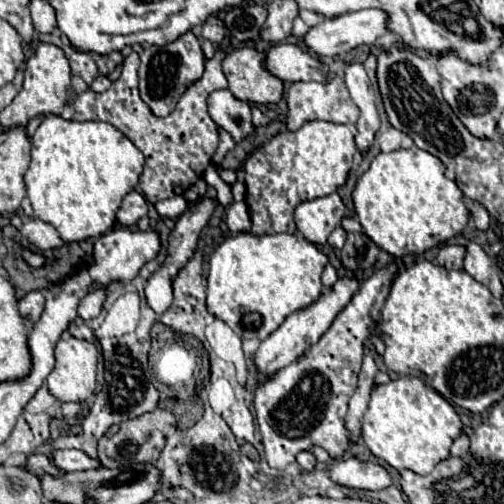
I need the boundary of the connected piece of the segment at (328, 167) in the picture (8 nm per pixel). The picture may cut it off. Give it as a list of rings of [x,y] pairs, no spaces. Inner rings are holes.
[[[310,121],[298,131],[284,131],[256,149],[246,165],[246,203],[252,209],[252,233],[294,233],[294,207],[300,201],[326,197],[344,185],[356,153],[354,127],[328,121]]]

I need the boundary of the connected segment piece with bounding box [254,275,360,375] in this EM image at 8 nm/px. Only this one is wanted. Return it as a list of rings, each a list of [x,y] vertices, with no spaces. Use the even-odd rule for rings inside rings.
[[[340,277],[332,289],[328,293],[322,293],[312,305],[304,307],[304,309],[298,309],[296,313],[292,313],[268,339],[262,341],[260,349],[256,351],[256,357],[254,357],[254,363],[258,367],[260,373],[274,373],[282,367],[286,367],[288,363],[296,361],[310,345],[314,345],[320,335],[324,335],[324,331],[328,331],[328,327],[332,325],[332,321],[336,319],[336,315],[350,303],[352,295],[358,291],[360,287],[360,281],[356,277]]]

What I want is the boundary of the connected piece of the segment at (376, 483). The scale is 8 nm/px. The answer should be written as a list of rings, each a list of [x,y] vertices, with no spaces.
[[[356,457],[334,461],[328,469],[328,477],[350,489],[384,489],[392,485],[390,475],[378,463],[358,461]]]

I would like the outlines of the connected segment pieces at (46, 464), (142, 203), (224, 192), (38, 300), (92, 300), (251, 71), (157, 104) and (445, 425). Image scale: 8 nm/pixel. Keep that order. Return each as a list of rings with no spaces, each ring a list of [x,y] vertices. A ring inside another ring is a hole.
[[[30,455],[28,461],[26,461],[26,469],[32,471],[32,473],[40,473],[40,471],[46,471],[50,475],[60,475],[62,471],[58,467],[54,467],[54,463],[46,457],[46,455]]]
[[[132,191],[124,197],[122,207],[116,213],[116,221],[124,227],[134,227],[136,221],[140,217],[144,217],[148,213],[148,201],[144,199],[144,195],[140,191]]]
[[[208,183],[210,187],[216,189],[216,199],[220,205],[230,205],[232,203],[232,189],[228,183]]]
[[[32,291],[18,302],[18,307],[24,319],[36,323],[44,311],[44,295],[40,291]]]
[[[98,289],[98,291],[94,291],[94,293],[88,293],[88,295],[80,301],[78,315],[80,315],[84,321],[94,319],[94,317],[98,317],[98,315],[100,315],[106,291],[108,291],[108,289]]]
[[[236,49],[232,51],[230,55],[226,55],[222,59],[222,71],[228,79],[228,91],[240,99],[240,101],[246,101],[246,103],[278,103],[282,99],[282,93],[284,93],[284,85],[280,79],[276,79],[274,75],[270,75],[264,65],[262,65],[262,59],[264,55],[254,51],[254,49]]]
[[[192,31],[184,33],[182,37],[178,37],[176,41],[164,45],[164,47],[156,47],[156,45],[146,47],[140,55],[140,61],[142,61],[138,67],[140,97],[150,107],[150,111],[158,117],[170,115],[174,111],[180,95],[184,95],[184,91],[192,83],[196,83],[196,79],[200,79],[200,75],[204,73],[204,53]]]
[[[398,377],[386,385],[376,385],[372,389],[372,397],[368,409],[362,419],[362,439],[372,451],[374,457],[386,461],[394,469],[410,469],[414,473],[426,475],[430,473],[440,461],[448,457],[452,441],[460,435],[462,421],[454,407],[432,387],[428,387],[420,377]]]

